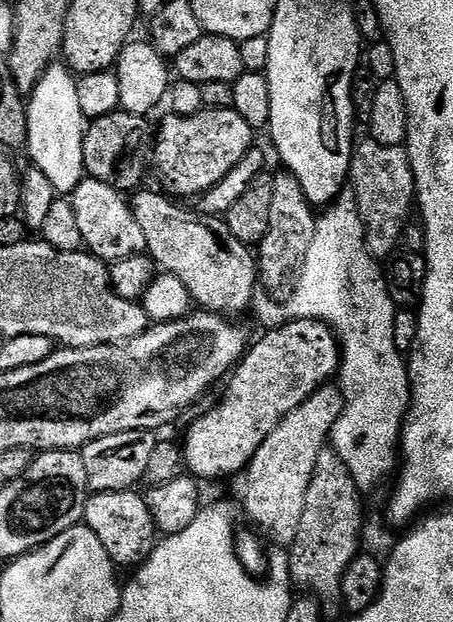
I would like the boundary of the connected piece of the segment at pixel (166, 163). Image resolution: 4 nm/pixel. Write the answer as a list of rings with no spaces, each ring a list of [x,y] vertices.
[[[204,108],[202,112],[192,116],[177,116],[167,114],[163,120],[163,125],[157,128],[153,136],[153,172],[159,175],[158,187],[166,195],[172,198],[183,198],[179,196],[192,196],[198,198],[204,192],[208,192],[253,146],[253,130],[241,114],[237,114],[234,108]]]

